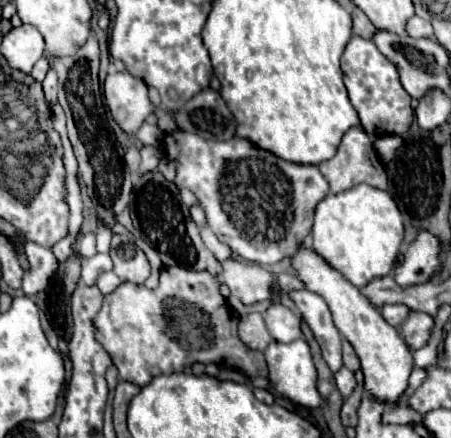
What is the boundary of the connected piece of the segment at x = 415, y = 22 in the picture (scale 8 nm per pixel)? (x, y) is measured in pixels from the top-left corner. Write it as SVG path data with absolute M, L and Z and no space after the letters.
M412 16L408 20L406 30L408 30L408 36L412 36L412 38L432 38L432 34L434 34L432 24L428 24L428 20L424 20L420 16Z

